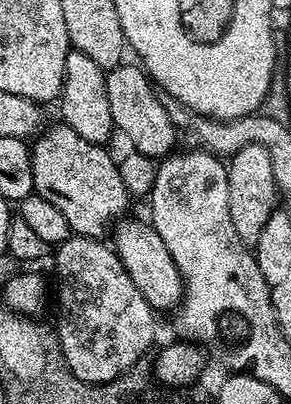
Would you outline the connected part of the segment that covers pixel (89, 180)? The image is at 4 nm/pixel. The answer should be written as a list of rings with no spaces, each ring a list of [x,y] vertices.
[[[62,124],[49,126],[30,143],[35,193],[49,200],[69,220],[72,235],[102,239],[103,233],[107,229],[108,233],[126,215],[123,213],[129,203],[118,161],[111,159],[106,145],[77,136],[73,128]]]

